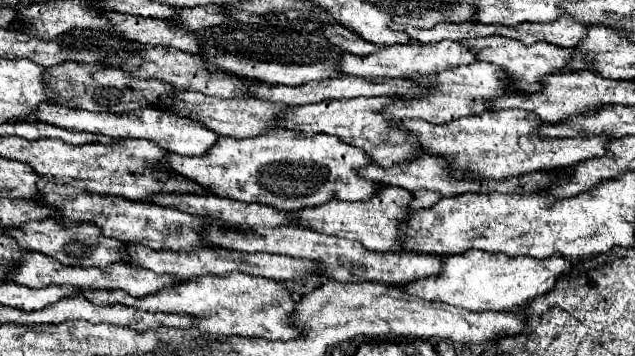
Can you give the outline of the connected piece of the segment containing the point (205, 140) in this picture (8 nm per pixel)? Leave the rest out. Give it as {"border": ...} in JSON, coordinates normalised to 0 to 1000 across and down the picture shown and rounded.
{"border":[[[72,295],[66,306],[66,329],[60,340],[91,351],[110,368],[139,368],[139,374],[161,374],[186,390],[236,390],[255,407],[258,419],[268,419],[280,435],[299,435],[315,441],[318,430],[328,430],[337,402],[346,390],[343,374],[321,357],[312,340],[299,340],[296,329],[274,329],[274,317],[265,317],[258,306],[217,306],[205,317],[142,317],[129,306],[91,306],[91,295]]]}

